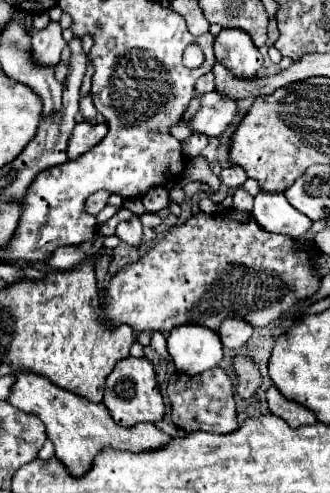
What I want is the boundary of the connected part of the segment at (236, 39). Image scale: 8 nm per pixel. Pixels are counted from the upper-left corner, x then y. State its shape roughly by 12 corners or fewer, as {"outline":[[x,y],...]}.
{"outline":[[222,30],[214,54],[236,78],[264,62],[244,30]]}

